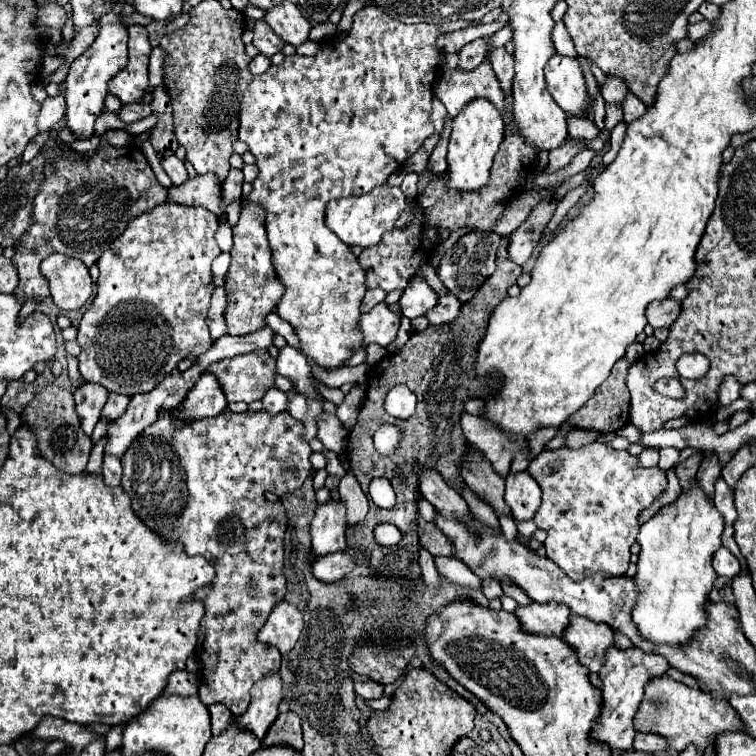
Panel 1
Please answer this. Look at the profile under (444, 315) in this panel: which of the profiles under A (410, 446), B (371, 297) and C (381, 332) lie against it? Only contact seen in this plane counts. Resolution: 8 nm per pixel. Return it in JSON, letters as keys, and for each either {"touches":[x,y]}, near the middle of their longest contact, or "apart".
{"A":{"touches":[450,320]},"B":"apart","C":"apart"}

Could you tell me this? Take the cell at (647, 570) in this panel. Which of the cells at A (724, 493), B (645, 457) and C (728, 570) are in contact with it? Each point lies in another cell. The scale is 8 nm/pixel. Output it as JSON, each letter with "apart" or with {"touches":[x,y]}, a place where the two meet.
{"A":{"touches":[718,511]},"B":"apart","C":{"touches":[711,561]}}

